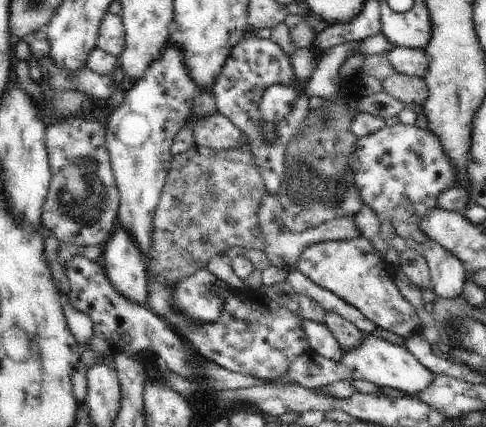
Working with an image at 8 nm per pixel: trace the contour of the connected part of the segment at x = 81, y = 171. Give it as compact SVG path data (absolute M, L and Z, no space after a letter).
M92 116L49 122L45 134L51 181L44 203L42 224L60 243L101 246L116 232L120 194L106 142L104 121Z

